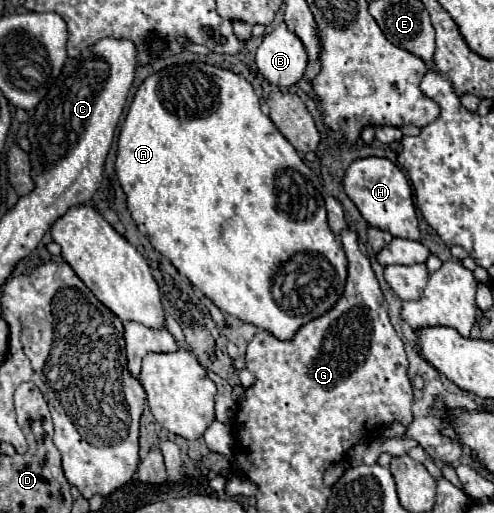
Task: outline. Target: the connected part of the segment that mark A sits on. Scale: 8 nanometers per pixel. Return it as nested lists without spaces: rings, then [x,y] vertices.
[[[179,63],[179,65],[171,65],[171,67],[165,67],[149,75],[137,87],[133,103],[129,105],[129,111],[125,115],[125,123],[121,125],[117,145],[119,145],[117,163],[115,163],[117,177],[127,195],[127,207],[139,231],[151,241],[151,245],[163,257],[167,257],[175,265],[175,269],[181,275],[185,275],[191,281],[195,289],[207,295],[221,311],[241,321],[263,327],[271,331],[277,339],[291,339],[291,335],[295,335],[295,331],[303,323],[307,323],[307,319],[315,319],[323,315],[323,311],[329,311],[335,305],[335,295],[339,299],[345,287],[347,259],[345,259],[341,243],[327,227],[327,215],[325,215],[319,177],[303,163],[299,153],[277,131],[273,121],[265,113],[261,113],[259,97],[255,95],[251,83],[245,77],[229,69],[213,67],[207,63]]]

